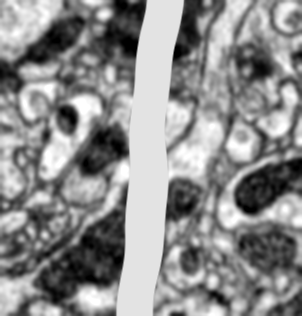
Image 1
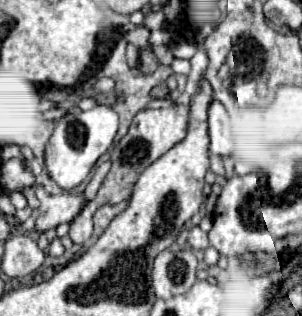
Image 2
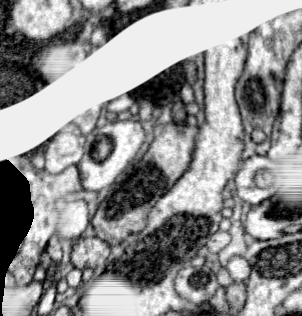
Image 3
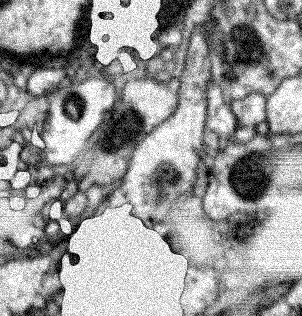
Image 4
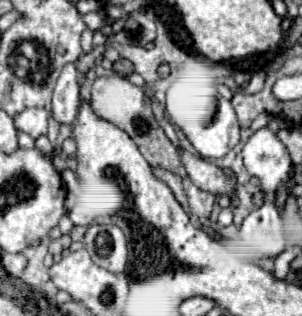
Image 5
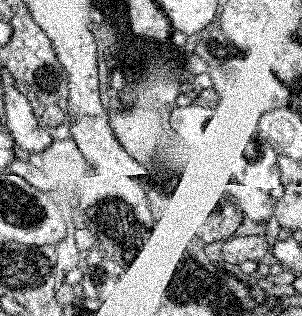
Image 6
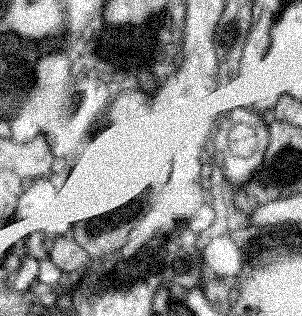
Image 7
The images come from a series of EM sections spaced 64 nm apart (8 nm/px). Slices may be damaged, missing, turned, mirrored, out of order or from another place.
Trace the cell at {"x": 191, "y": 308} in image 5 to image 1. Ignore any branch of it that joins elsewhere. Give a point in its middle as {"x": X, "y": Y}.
{"x": 41, "y": 309}

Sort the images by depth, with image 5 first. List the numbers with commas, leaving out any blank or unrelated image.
5, 2, 4, 1, 6, 3, 7

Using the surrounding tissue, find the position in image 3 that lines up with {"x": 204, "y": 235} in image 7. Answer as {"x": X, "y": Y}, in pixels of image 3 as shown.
{"x": 220, "y": 253}

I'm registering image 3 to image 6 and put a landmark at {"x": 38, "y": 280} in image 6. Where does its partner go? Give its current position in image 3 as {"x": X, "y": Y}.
{"x": 266, "y": 270}

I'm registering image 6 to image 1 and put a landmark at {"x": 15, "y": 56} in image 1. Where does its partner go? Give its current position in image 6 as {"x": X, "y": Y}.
{"x": 287, "y": 82}

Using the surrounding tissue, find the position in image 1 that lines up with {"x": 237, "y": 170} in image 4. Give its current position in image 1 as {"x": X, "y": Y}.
{"x": 245, "y": 188}

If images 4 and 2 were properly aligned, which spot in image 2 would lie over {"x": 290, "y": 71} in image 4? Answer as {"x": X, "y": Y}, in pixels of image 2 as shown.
{"x": 288, "y": 78}

